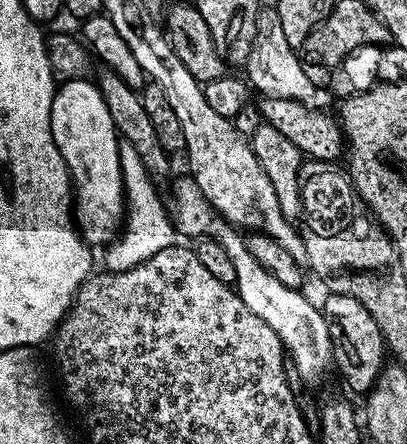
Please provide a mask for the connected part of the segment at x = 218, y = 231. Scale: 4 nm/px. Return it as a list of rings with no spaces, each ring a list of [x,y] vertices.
[[[184,177],[176,183],[176,188],[172,191],[172,199],[176,202],[176,211],[174,207],[174,226],[181,236],[192,235],[191,237],[207,237],[218,241],[218,245],[222,245],[222,249],[226,249],[226,253],[230,253],[230,261],[234,261],[234,273],[236,274],[236,282],[234,290],[236,294],[242,297],[242,301],[246,305],[246,309],[250,309],[257,317],[262,317],[262,321],[266,321],[266,325],[270,325],[270,329],[274,329],[274,333],[278,333],[280,343],[284,346],[287,358],[293,361],[298,367],[298,371],[308,385],[313,385],[320,379],[324,367],[331,368],[332,362],[332,342],[330,341],[330,333],[328,326],[324,320],[324,312],[319,306],[316,307],[310,300],[304,296],[303,290],[295,291],[286,285],[282,285],[282,281],[278,281],[278,277],[274,277],[259,261],[250,253],[245,236],[241,234],[232,224],[227,223],[221,215],[216,214],[215,209],[210,206],[206,197],[202,193],[202,189],[198,189],[198,185],[191,177]]]

